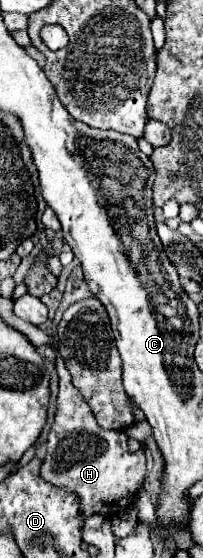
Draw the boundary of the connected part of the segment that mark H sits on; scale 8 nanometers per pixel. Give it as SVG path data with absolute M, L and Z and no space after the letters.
M59 350L57 354L57 372L59 372L59 398L57 414L47 438L47 456L41 464L41 478L55 484L79 498L79 514L89 518L93 514L115 516L119 510L125 510L135 494L143 488L145 480L145 452L127 450L127 434L119 430L103 430L89 404L83 400L79 390L71 384L71 374L65 368Z

